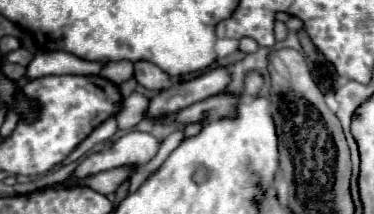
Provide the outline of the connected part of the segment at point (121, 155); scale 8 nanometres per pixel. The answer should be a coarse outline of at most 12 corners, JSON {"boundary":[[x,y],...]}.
{"boundary":[[130,132],[112,148],[90,154],[72,178],[116,166],[146,164],[160,142],[148,132]]}

